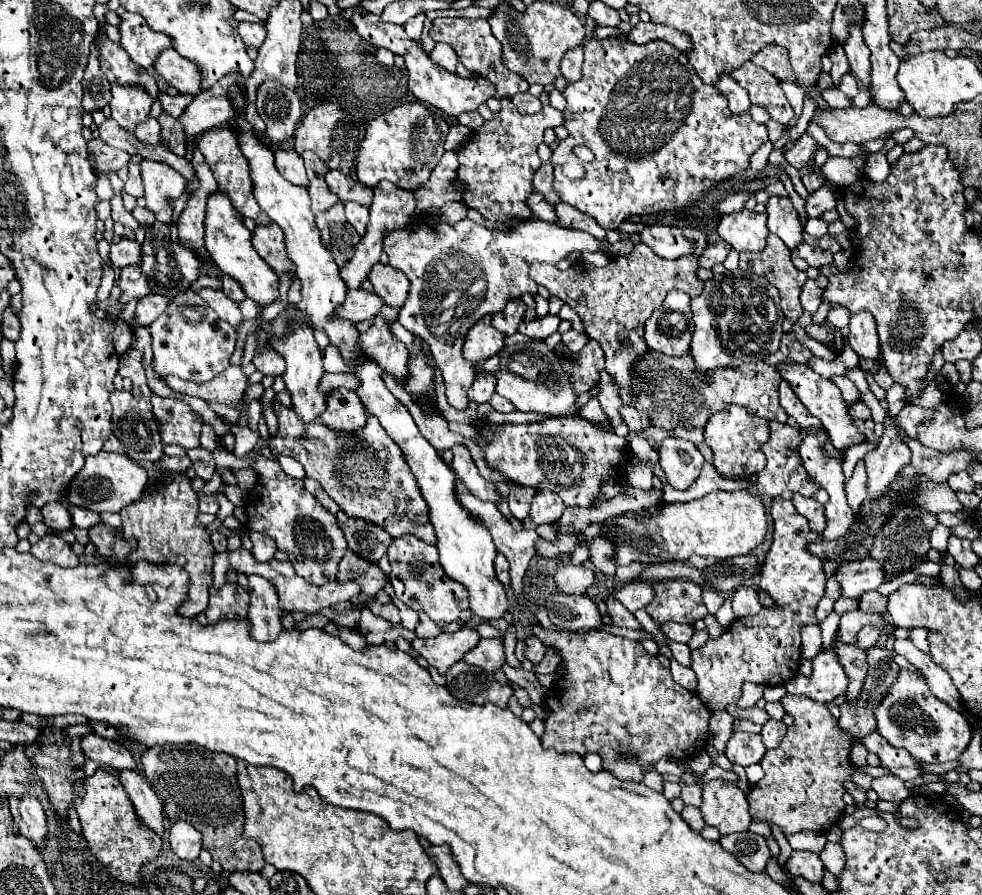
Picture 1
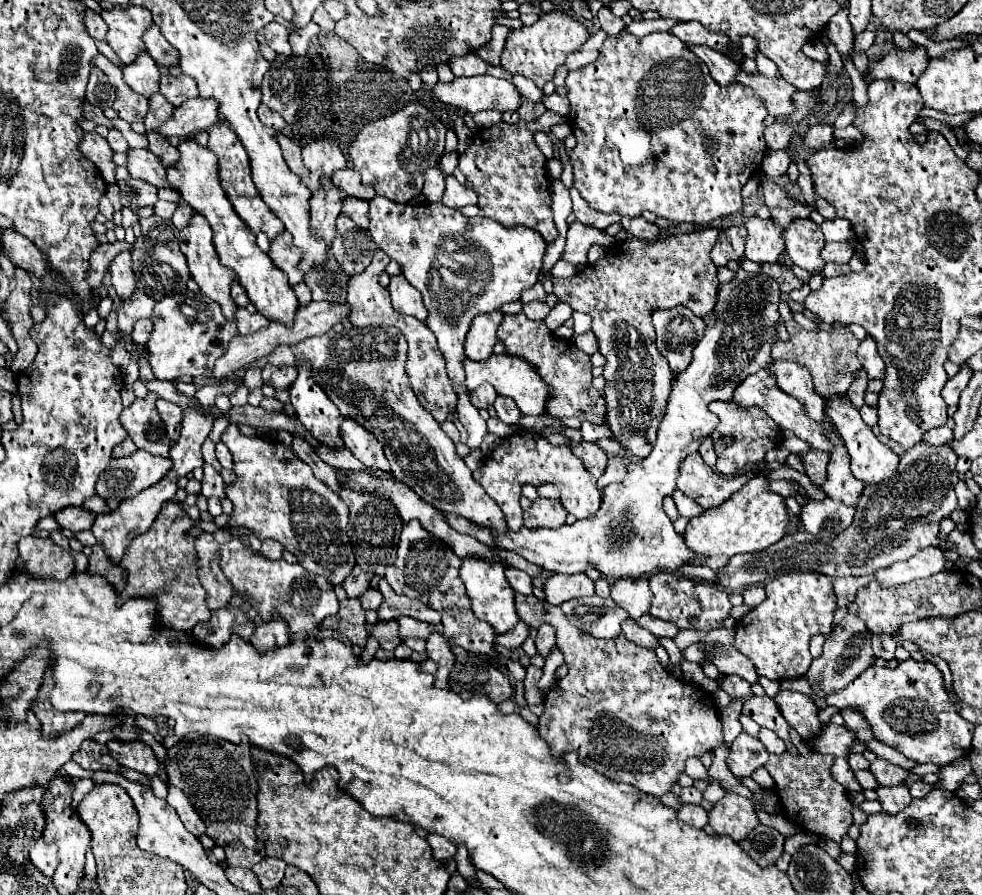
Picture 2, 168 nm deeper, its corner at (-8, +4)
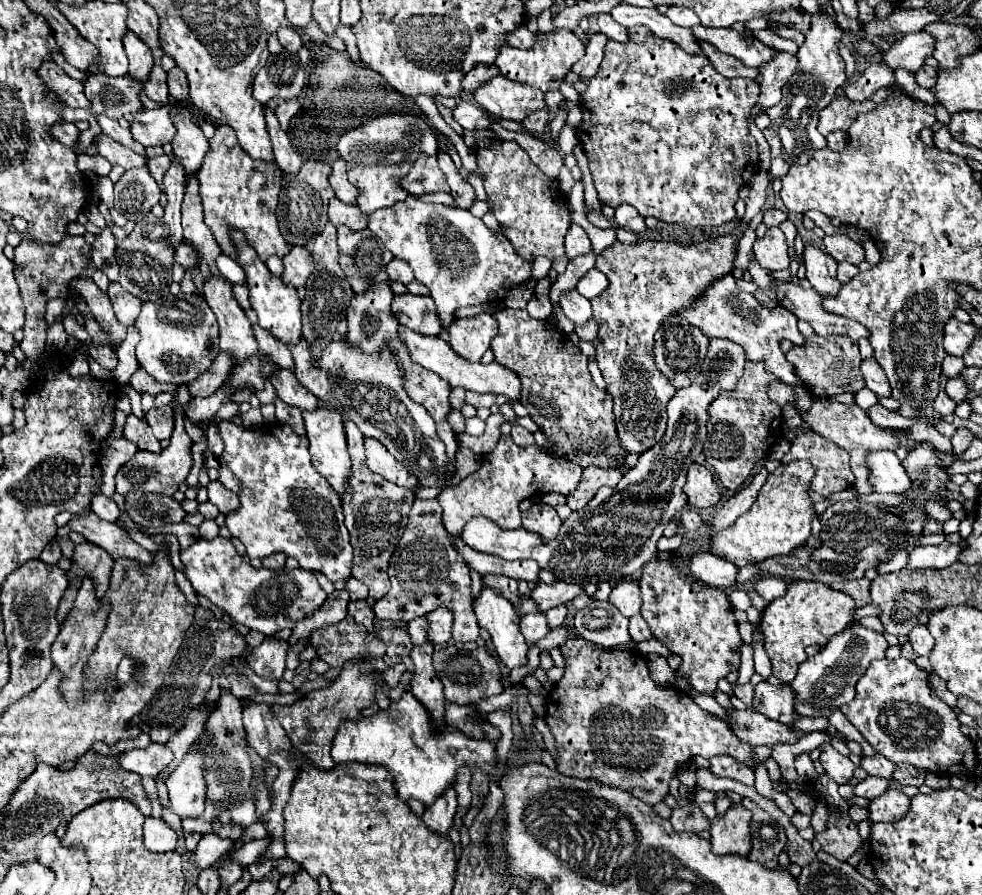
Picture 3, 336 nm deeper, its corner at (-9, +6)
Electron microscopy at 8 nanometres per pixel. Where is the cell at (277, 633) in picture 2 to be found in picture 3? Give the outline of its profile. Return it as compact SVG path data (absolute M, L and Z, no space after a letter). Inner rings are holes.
M274 635L264 637L264 641L252 649L248 663L260 677L282 679L282 673L286 669L286 649L286 639L278 639Z

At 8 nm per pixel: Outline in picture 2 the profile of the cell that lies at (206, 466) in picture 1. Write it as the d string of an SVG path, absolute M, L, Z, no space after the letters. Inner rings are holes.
M209 463L203 465L203 483L201 483L201 495L205 499L209 497L217 497L217 499L223 499L225 497L225 481L221 479L219 471L215 471Z

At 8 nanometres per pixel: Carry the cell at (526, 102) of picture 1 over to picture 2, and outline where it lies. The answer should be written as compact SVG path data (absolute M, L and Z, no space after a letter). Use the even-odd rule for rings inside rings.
M523 99L521 109L519 109L519 117L523 121L535 121L537 117L541 117L545 113L545 105L543 103L533 103L529 99Z

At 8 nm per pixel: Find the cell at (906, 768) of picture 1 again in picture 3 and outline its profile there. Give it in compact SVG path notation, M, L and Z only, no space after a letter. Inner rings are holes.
M868 775L868 777L866 777L866 781L862 781L862 783L858 783L858 785L854 787L854 793L856 793L856 795L860 795L860 797L874 799L874 797L880 797L880 795L888 789L888 785L890 785L890 781L888 781L888 779Z

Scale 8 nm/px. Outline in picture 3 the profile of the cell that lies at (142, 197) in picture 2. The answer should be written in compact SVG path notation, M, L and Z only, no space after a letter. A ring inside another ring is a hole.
M148 167L126 171L114 185L114 209L130 221L142 221L160 201L160 187Z

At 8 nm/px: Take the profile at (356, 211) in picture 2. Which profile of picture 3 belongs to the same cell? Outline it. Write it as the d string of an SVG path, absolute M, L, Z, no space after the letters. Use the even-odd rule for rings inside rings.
M336 197L330 199L330 207L328 207L328 219L334 225L346 225L350 229L364 229L368 223L368 217L362 215L362 211L358 211L358 205L354 203L342 203Z

